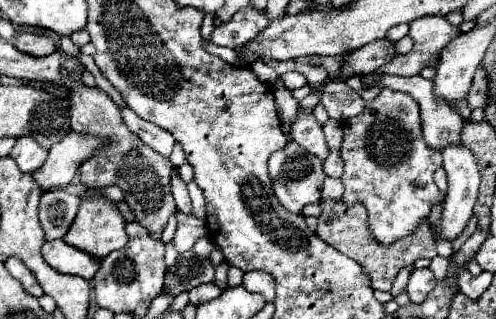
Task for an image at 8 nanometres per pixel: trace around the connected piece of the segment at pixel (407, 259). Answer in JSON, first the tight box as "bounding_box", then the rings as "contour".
{"bounding_box":[315,199,437,291],"contour":[[[321,199],[319,205],[323,211],[317,217],[319,223],[315,233],[327,245],[335,247],[349,259],[357,261],[357,265],[361,265],[361,269],[365,269],[365,273],[369,275],[371,289],[391,291],[391,285],[403,267],[411,265],[417,259],[433,259],[437,255],[429,223],[419,225],[409,237],[403,237],[401,241],[395,241],[393,245],[377,245],[377,241],[373,241],[373,235],[369,233],[369,223],[367,223],[369,219],[363,205],[345,205],[343,201],[325,201],[325,199]]]}

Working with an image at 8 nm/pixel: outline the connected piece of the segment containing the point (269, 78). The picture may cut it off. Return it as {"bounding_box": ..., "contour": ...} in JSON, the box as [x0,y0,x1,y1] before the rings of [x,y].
{"bounding_box":[251,61,277,85],"contour":[[[257,61],[257,63],[253,63],[253,67],[251,67],[267,85],[273,85],[275,83],[275,79],[277,79],[277,71],[275,71],[275,67],[273,65],[269,65],[269,63],[263,63],[263,61]]]}

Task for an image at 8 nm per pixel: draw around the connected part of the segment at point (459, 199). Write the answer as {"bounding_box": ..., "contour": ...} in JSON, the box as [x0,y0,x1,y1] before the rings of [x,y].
{"bounding_box":[441,143,479,241],"contour":[[[463,143],[447,145],[441,151],[441,155],[443,155],[443,169],[447,173],[447,187],[449,187],[443,201],[445,209],[443,209],[441,231],[449,241],[453,241],[465,229],[469,217],[473,215],[473,205],[477,201],[477,191],[479,191],[479,169],[473,153],[469,153],[469,149],[465,149]]]}

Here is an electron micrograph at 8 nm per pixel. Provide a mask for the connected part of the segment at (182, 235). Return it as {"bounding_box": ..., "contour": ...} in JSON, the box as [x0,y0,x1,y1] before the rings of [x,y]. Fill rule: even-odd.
{"bounding_box":[171,211,207,253],"contour":[[[175,211],[175,217],[177,217],[177,231],[175,231],[175,237],[171,243],[173,243],[175,251],[183,253],[193,247],[197,237],[207,235],[207,225],[205,225],[205,221],[195,219],[193,215],[187,215],[183,211]]]}

